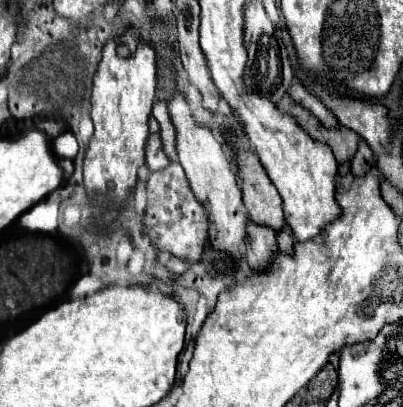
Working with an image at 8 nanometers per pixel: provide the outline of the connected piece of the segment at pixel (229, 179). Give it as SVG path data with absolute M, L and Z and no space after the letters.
M175 87L173 97L169 99L169 119L175 127L175 149L177 149L177 161L185 169L185 175L191 183L191 189L205 205L209 211L209 239L215 249L221 249L235 257L237 261L243 259L243 239L245 239L245 225L247 225L247 209L241 199L241 189L237 183L237 175L231 171L229 159L223 151L223 143L213 135L213 131L197 123L191 109L189 101L185 99L181 87Z

